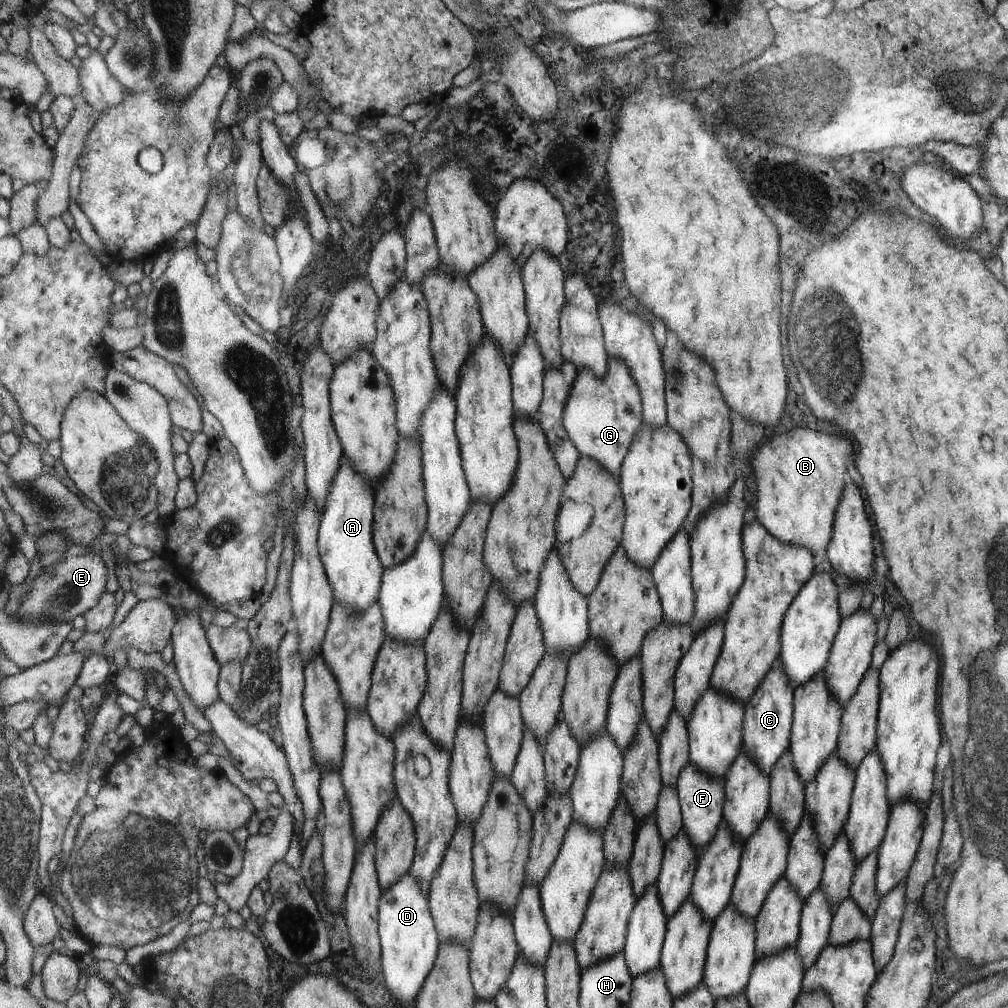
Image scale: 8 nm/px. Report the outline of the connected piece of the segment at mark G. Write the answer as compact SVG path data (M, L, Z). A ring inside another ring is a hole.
M610 357L606 372L601 377L595 375L589 368L577 369L576 380L570 387L563 410L563 425L580 456L597 460L606 470L618 477L624 457L634 444L635 434L639 433L642 424L642 394L629 366L622 359Z

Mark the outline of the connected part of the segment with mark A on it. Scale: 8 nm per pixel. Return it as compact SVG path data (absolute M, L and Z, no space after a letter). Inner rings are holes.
M343 457L321 510L317 543L334 600L362 610L377 600L383 566L373 543L374 490L371 484Z

